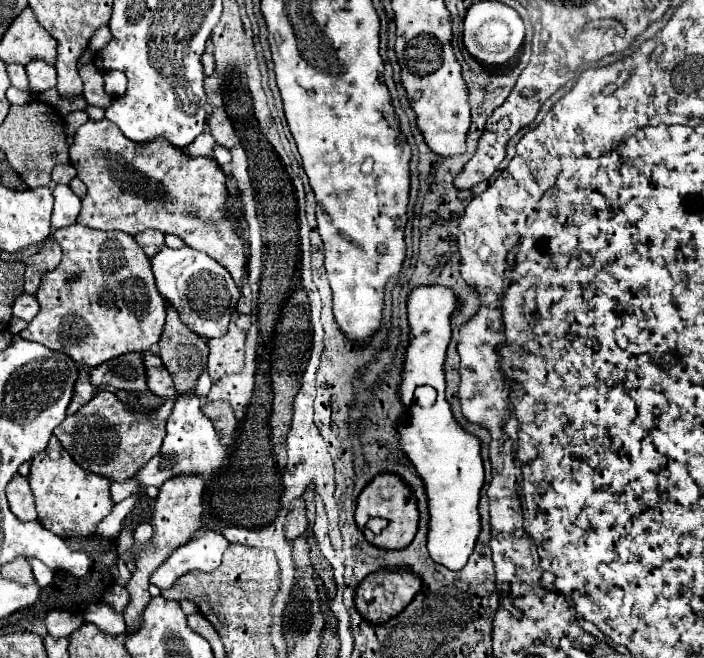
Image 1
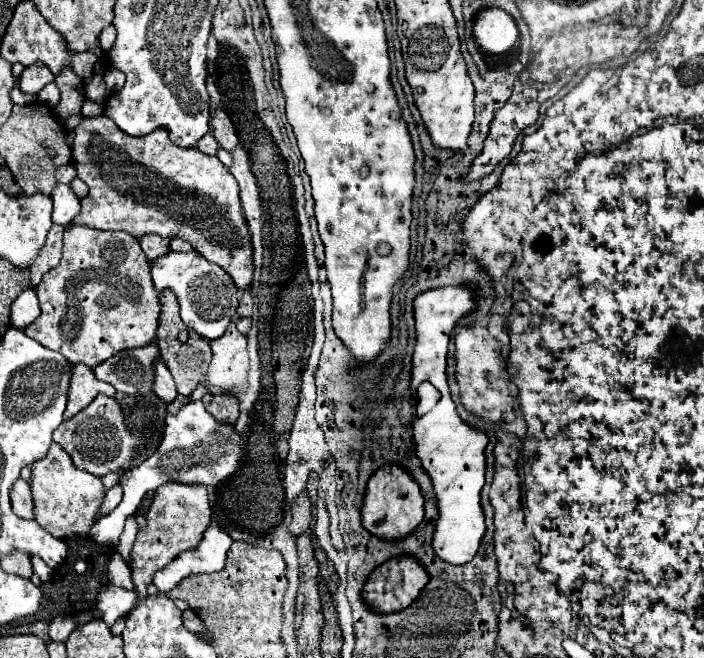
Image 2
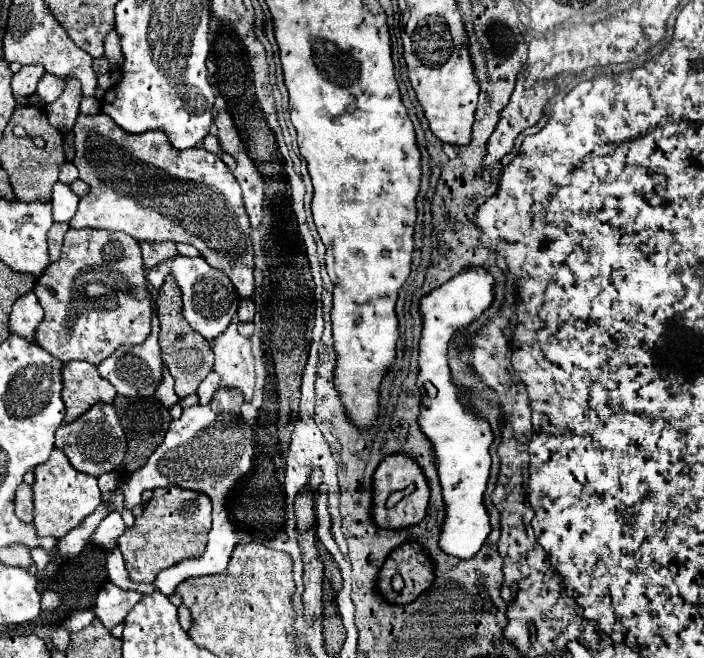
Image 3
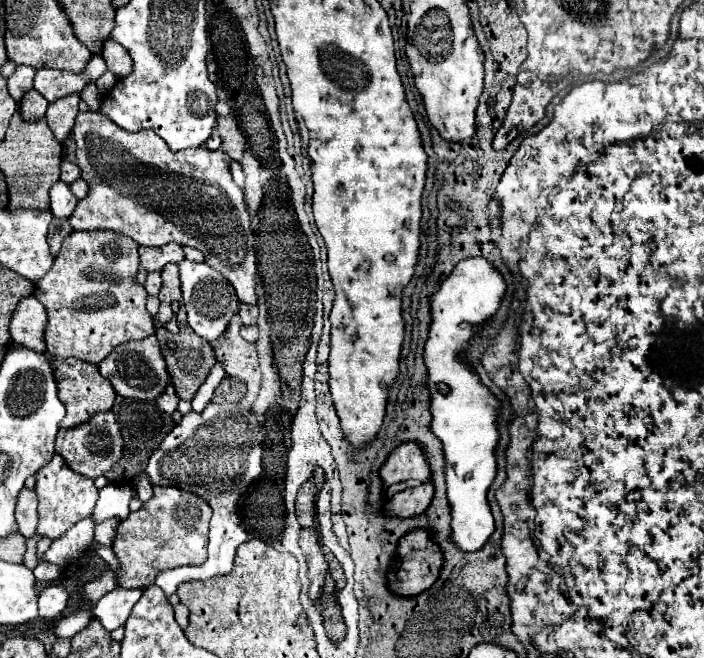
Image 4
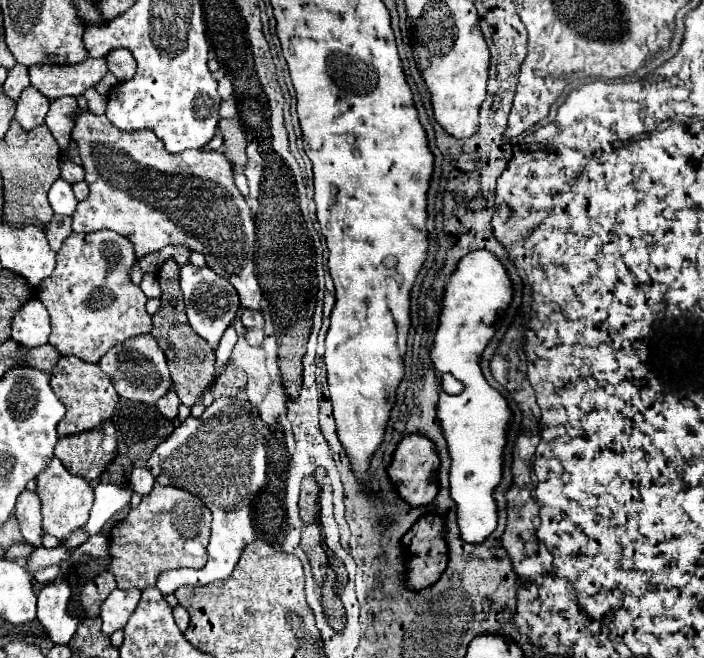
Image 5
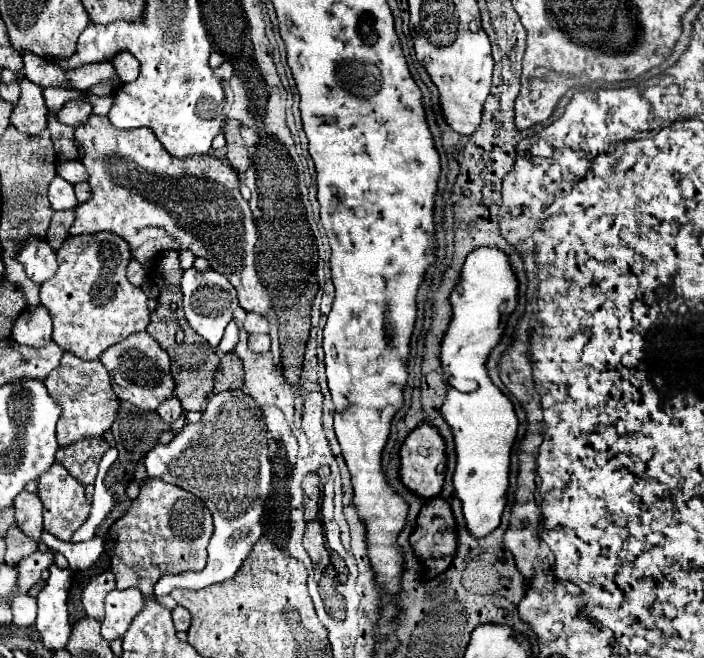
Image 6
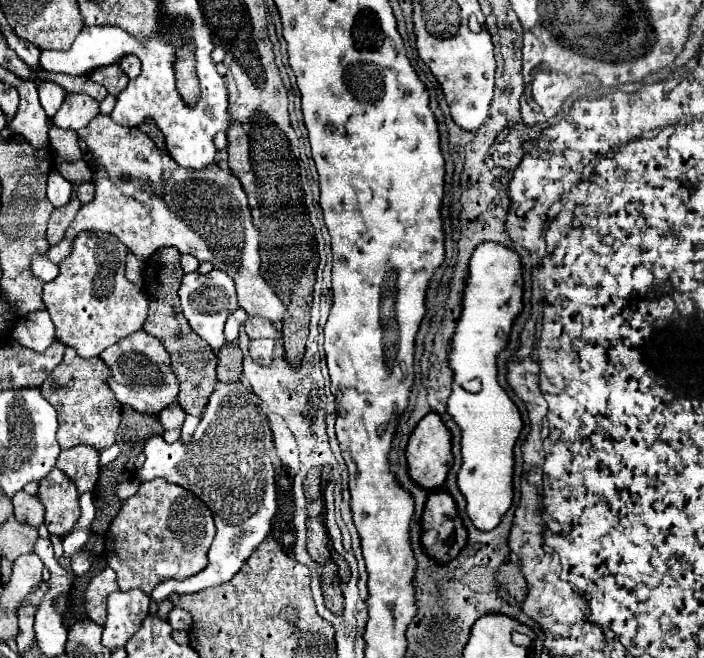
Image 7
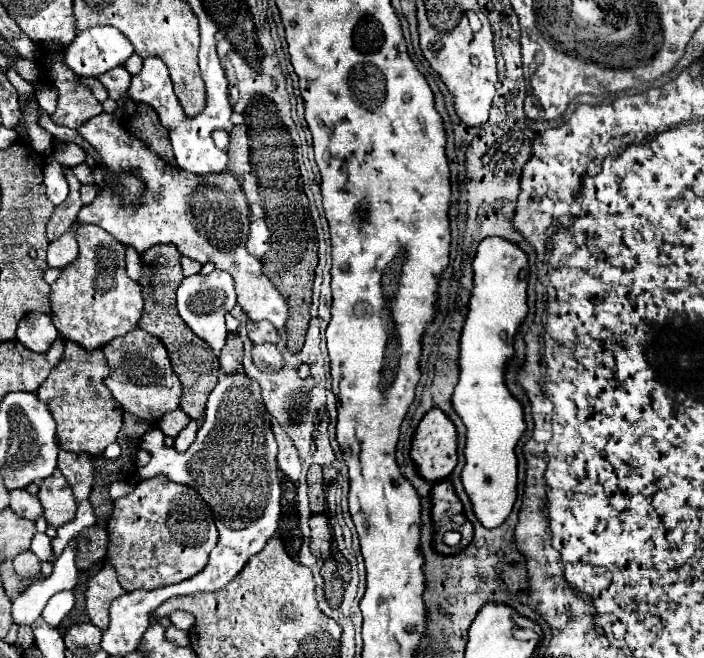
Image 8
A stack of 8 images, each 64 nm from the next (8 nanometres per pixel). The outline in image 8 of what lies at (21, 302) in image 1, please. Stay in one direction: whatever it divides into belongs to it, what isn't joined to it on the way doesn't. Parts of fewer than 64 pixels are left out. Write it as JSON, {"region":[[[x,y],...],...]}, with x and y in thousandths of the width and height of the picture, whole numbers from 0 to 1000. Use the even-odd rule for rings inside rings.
{"region":[[[45,474],[34,480],[23,502],[23,517],[31,520],[45,535],[65,535],[80,514],[82,514],[82,505],[71,480],[60,474]]]}

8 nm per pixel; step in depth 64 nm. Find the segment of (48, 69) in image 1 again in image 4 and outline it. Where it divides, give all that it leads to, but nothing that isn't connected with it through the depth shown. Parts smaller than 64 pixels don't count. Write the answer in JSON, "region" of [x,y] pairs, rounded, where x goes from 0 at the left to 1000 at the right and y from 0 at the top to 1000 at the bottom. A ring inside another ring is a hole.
{"region":[[[26,100],[23,109],[11,119],[11,140],[14,140],[14,146],[23,155],[28,155],[31,146],[40,137],[45,137],[48,116],[51,116],[51,103],[45,103],[45,100]]]}

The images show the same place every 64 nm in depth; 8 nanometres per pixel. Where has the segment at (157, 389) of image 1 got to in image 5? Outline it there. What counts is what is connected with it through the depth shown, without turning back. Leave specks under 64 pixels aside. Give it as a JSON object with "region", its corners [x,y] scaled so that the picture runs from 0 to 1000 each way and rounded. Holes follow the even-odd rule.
{"region":[[[241,590],[224,611],[222,611],[222,617],[224,617],[224,623],[230,626],[230,632],[233,635],[239,635],[239,638],[247,638],[250,632],[253,632],[253,617],[256,617],[256,608],[253,608],[253,602],[250,602],[250,596]]]}

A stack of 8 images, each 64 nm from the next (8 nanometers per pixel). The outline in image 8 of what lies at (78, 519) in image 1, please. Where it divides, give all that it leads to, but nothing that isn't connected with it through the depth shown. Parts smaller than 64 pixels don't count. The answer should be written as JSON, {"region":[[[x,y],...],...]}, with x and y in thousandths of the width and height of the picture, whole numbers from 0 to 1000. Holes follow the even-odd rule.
{"region":[[[80,711],[74,723],[63,726],[54,748],[57,766],[63,769],[63,787],[68,799],[85,802],[88,796],[105,790],[108,784],[108,757],[97,739],[91,720]]]}

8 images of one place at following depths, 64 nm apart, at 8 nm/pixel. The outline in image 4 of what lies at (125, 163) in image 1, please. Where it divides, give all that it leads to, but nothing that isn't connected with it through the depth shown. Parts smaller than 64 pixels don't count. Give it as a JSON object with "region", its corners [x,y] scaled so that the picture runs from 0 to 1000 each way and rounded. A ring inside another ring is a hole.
{"region":[[[114,170],[108,176],[108,188],[105,188],[105,198],[102,198],[102,207],[108,213],[108,249],[111,255],[116,258],[116,271],[125,280],[128,292],[119,304],[111,307],[105,325],[99,328],[99,343],[105,350],[159,350],[159,353],[170,353],[176,359],[185,359],[190,368],[196,368],[199,374],[233,374],[239,368],[250,368],[256,374],[273,374],[273,377],[281,377],[287,386],[290,386],[290,398],[301,407],[307,407],[313,416],[318,416],[318,422],[324,422],[324,429],[335,438],[335,447],[344,459],[349,462],[364,462],[364,383],[361,383],[361,356],[355,350],[355,325],[349,319],[349,307],[347,307],[347,292],[344,286],[338,286],[330,274],[330,264],[327,264],[327,252],[324,246],[318,243],[318,234],[313,228],[301,231],[290,222],[281,222],[281,225],[270,225],[270,228],[256,228],[256,231],[244,231],[239,225],[239,219],[216,198],[205,198],[205,201],[193,201],[193,204],[185,204],[179,198],[170,198],[159,182],[153,182],[153,176],[148,176],[145,170]]]}

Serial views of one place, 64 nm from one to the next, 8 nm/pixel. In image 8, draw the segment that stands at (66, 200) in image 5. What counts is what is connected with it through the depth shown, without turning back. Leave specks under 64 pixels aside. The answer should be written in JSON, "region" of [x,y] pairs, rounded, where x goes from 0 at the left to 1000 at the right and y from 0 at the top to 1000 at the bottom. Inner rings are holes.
{"region":[[[68,240],[65,252],[63,252],[63,283],[65,283],[65,298],[80,313],[85,313],[94,304],[94,298],[97,298],[97,277],[91,271],[88,252],[80,249],[80,243],[74,243],[74,240]]]}

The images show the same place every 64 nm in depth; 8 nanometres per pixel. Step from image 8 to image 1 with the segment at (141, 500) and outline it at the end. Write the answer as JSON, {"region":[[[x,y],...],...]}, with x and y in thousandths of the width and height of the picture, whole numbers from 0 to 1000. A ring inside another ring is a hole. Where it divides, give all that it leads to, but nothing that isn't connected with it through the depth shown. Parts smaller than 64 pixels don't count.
{"region":[[[247,723],[241,729],[236,729],[227,739],[227,751],[222,757],[222,769],[219,769],[219,784],[216,784],[216,796],[219,796],[219,818],[210,827],[199,830],[199,848],[193,851],[193,866],[188,872],[188,878],[179,888],[179,897],[185,903],[185,912],[179,918],[179,924],[173,927],[176,933],[176,945],[179,945],[179,960],[190,960],[193,951],[199,948],[199,933],[205,930],[207,918],[213,915],[216,906],[210,906],[210,878],[213,872],[227,860],[230,851],[236,851],[239,842],[244,842],[256,827],[267,824],[273,818],[273,812],[287,799],[287,748],[290,748],[290,723]]]}

